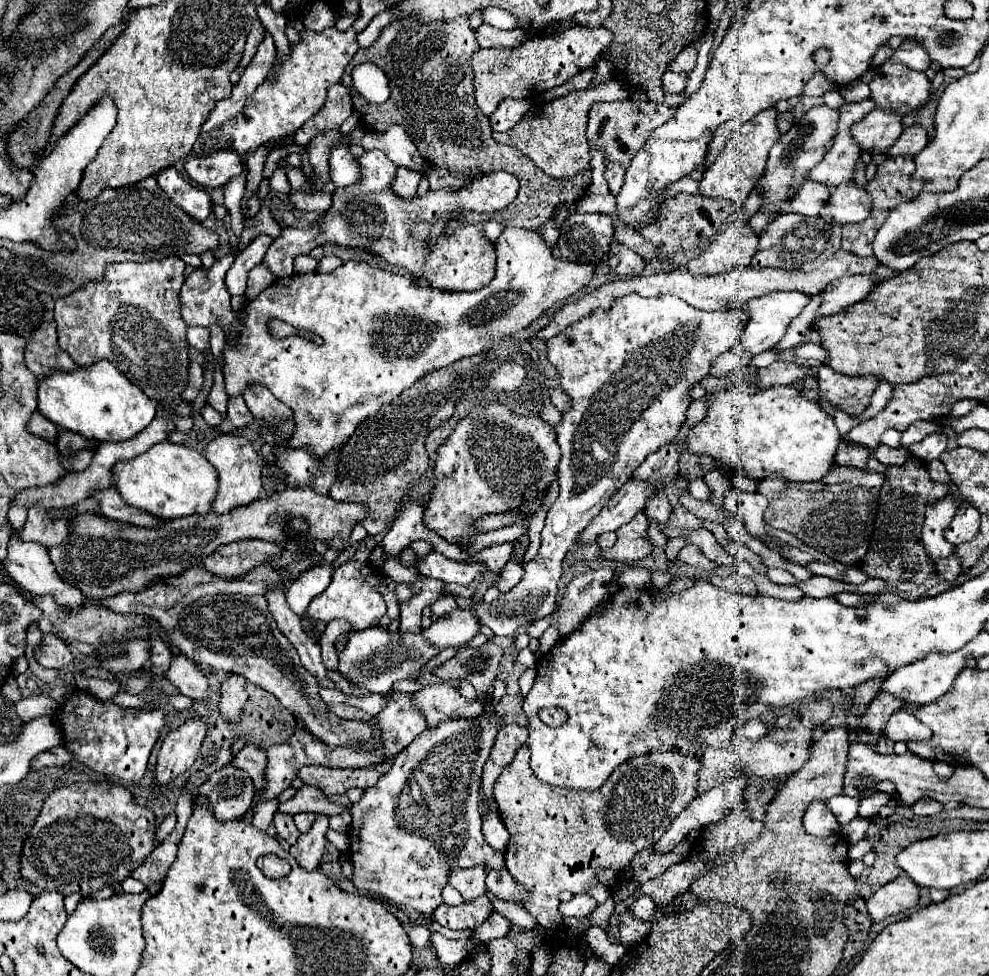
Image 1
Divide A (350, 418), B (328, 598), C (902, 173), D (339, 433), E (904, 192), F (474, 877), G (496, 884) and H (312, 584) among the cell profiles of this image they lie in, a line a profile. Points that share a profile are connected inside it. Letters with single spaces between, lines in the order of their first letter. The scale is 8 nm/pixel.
A D
B
C E
F
G
H

